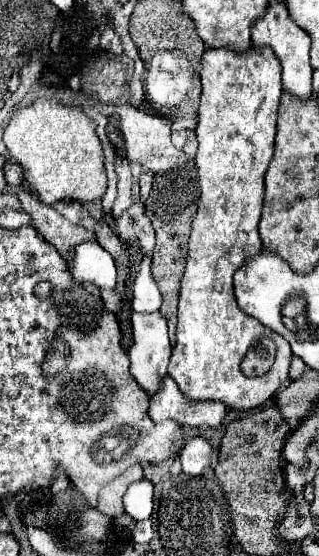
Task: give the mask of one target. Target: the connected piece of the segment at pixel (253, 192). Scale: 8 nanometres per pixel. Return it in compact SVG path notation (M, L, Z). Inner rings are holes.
M252 46L242 54L224 48L208 48L202 54L202 94L196 124L200 200L198 212L192 220L188 258L180 280L176 346L172 348L168 374L176 380L186 398L220 400L236 410L264 404L278 392L282 382L288 384L290 380L290 346L280 334L268 332L262 322L244 314L232 288L234 272L256 258L262 250L258 236L264 198L262 174L270 164L274 150L276 118L282 94L280 70L280 62L270 46ZM258 334L270 334L278 346L278 360L264 376L246 378L238 364L246 352L258 344Z

